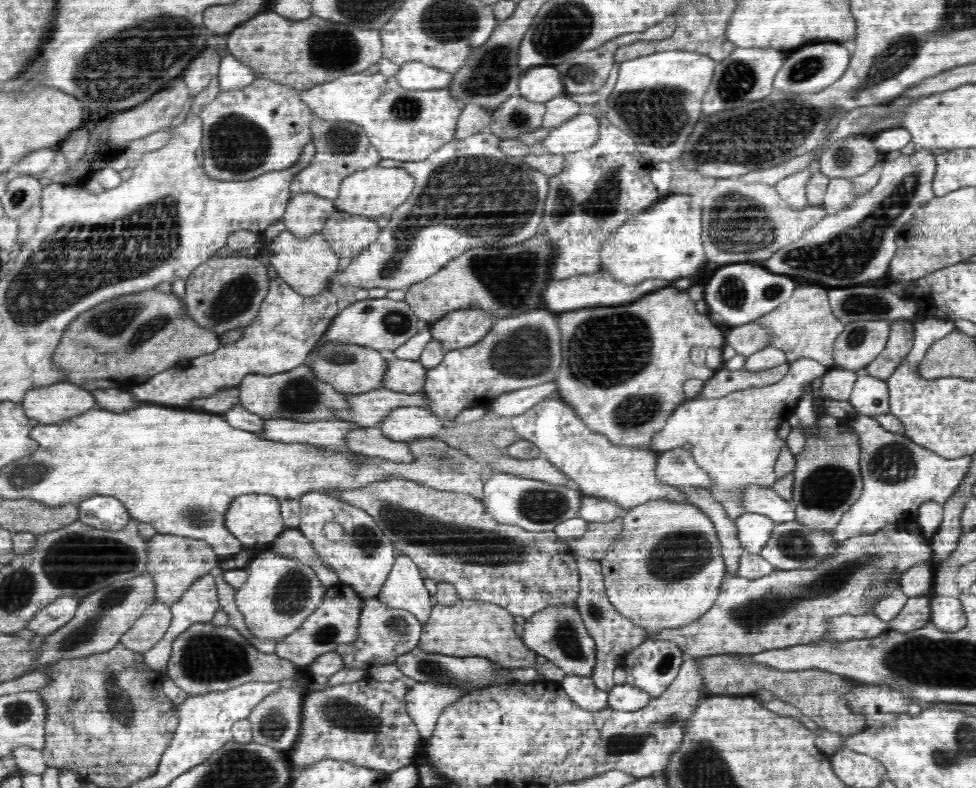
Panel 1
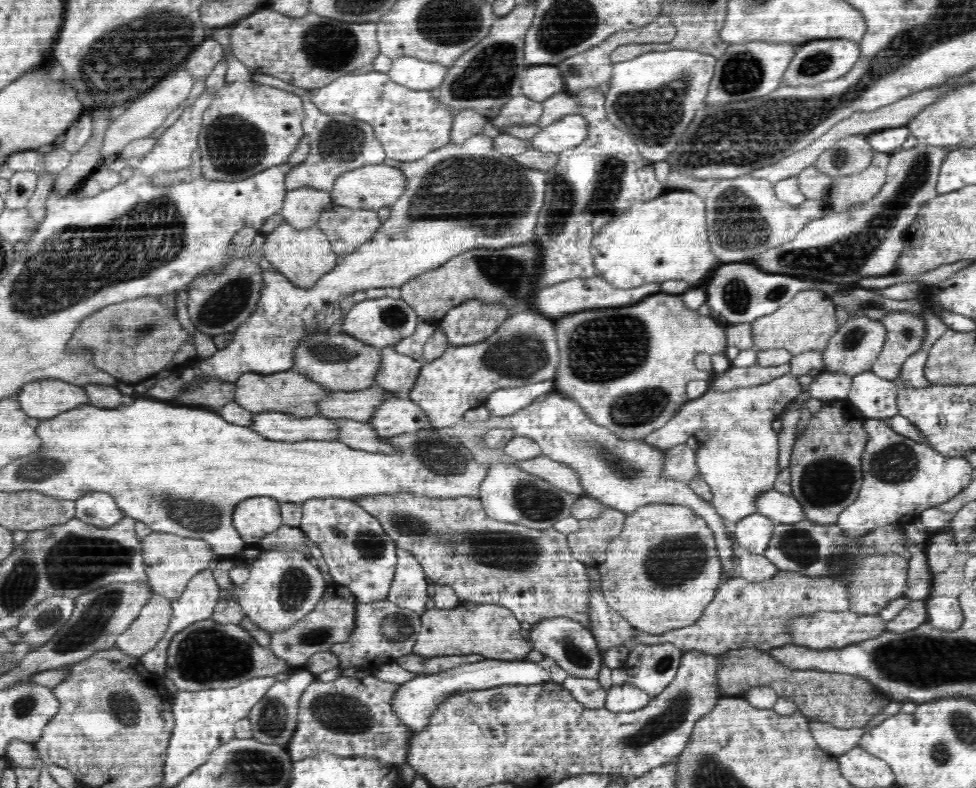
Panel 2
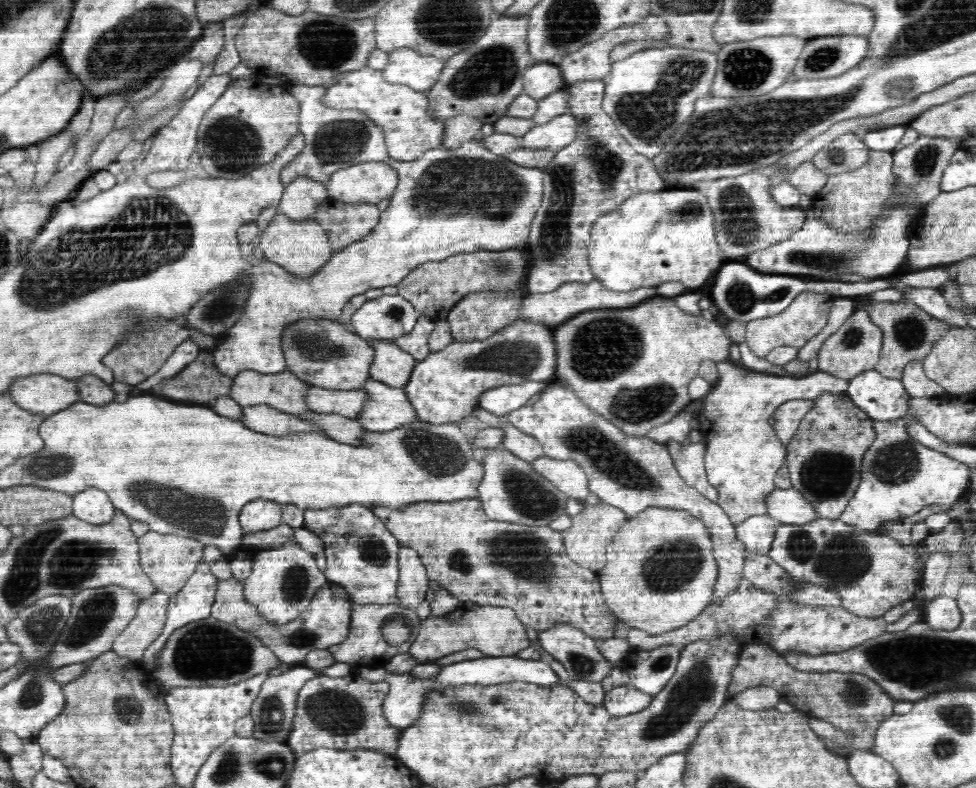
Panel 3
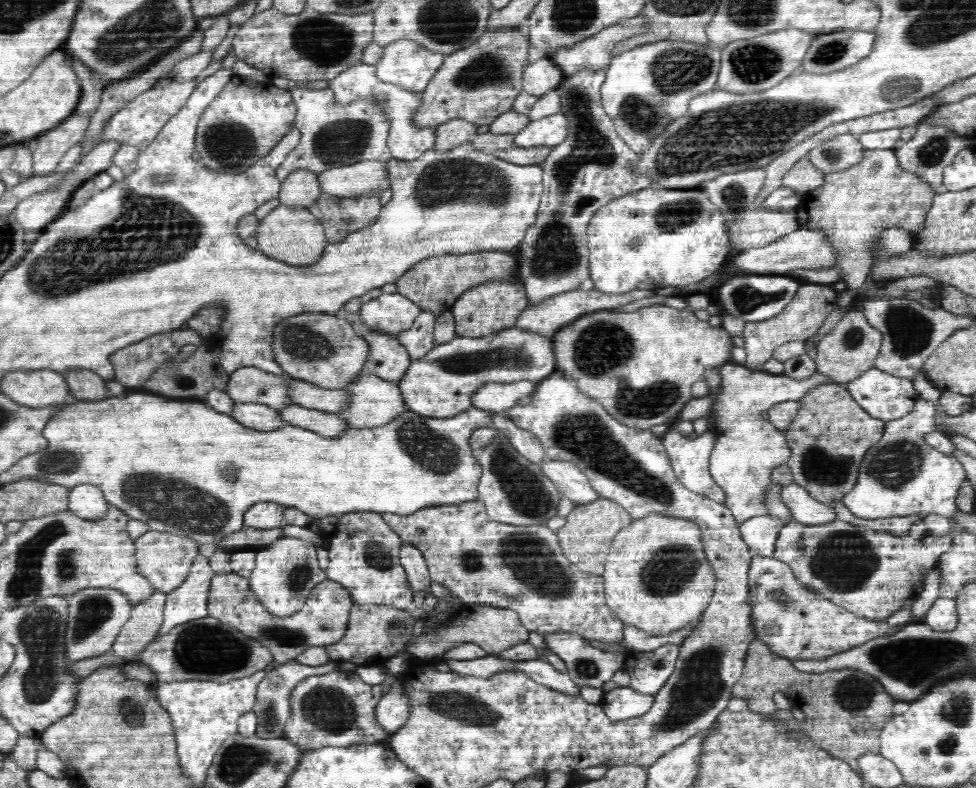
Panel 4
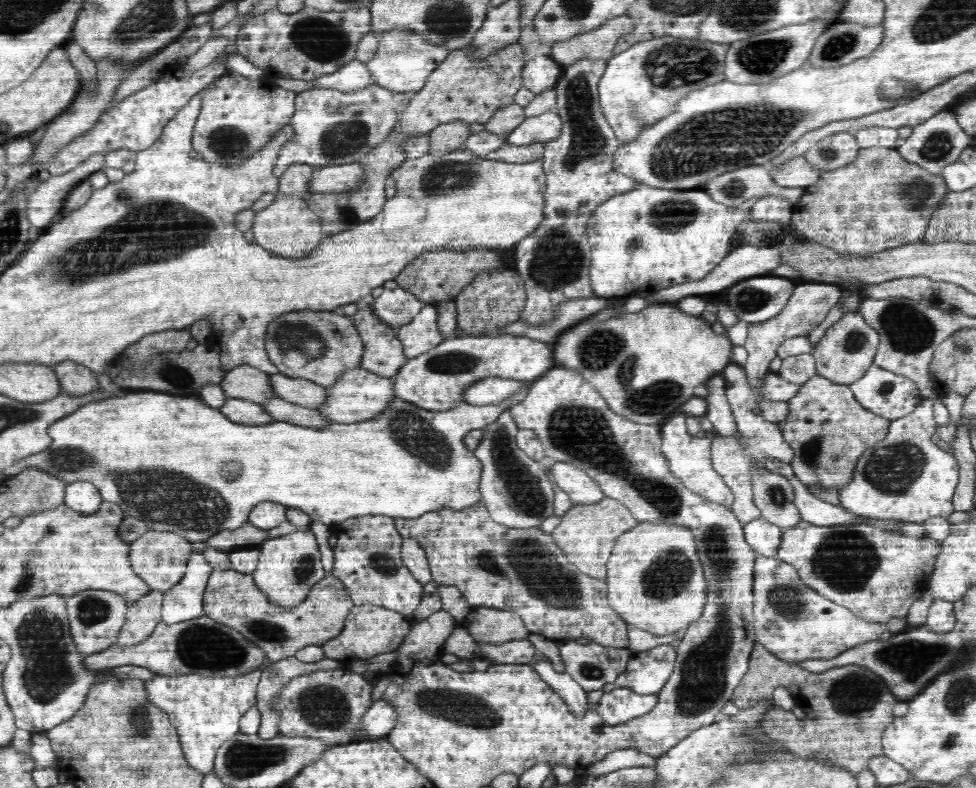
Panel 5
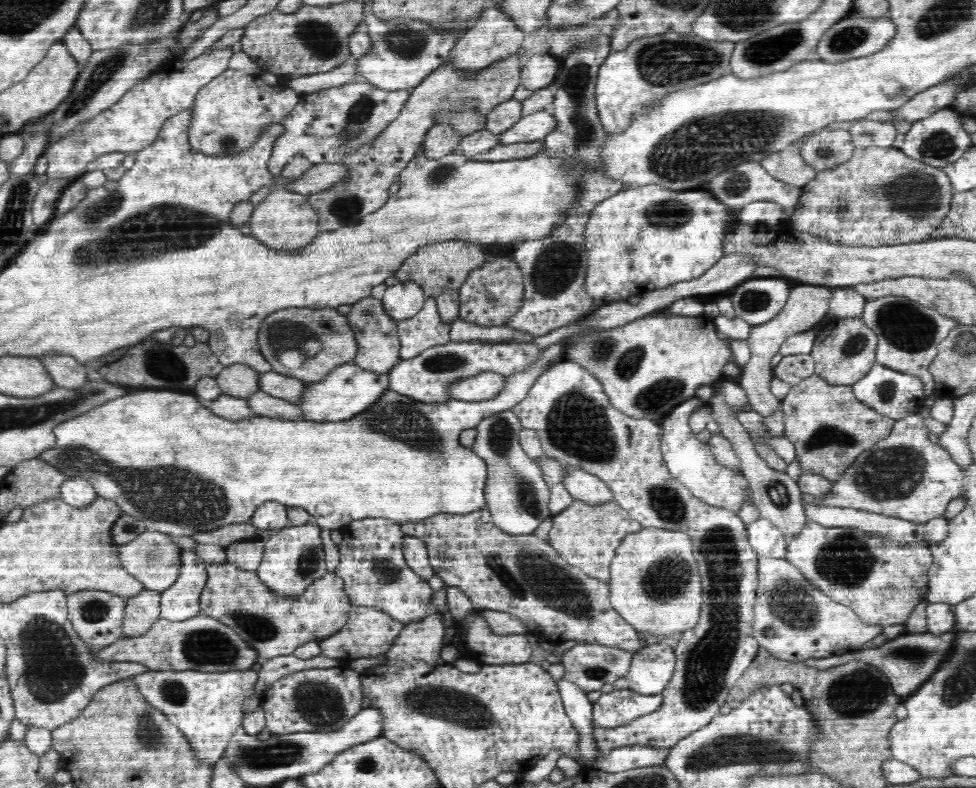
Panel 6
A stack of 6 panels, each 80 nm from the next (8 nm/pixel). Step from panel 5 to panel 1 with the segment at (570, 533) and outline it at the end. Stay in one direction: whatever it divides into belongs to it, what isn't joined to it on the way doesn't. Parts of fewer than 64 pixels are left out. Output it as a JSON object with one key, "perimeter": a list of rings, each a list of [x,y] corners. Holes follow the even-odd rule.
{"perimeter":[[[623,516],[614,518],[612,522],[590,522],[584,534],[569,542],[575,555],[593,561],[604,558],[616,535],[622,530]]]}

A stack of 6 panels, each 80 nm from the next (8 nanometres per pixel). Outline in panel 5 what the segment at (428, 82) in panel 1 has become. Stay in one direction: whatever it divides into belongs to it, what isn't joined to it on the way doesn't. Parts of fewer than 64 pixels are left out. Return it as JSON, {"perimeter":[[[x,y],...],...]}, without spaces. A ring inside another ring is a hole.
{"perimeter":[[[404,26],[392,28],[392,30],[375,30],[372,28],[377,38],[376,54],[366,62],[368,72],[372,73],[372,80],[376,84],[394,92],[418,91],[426,82],[433,70],[436,70],[442,61],[451,52],[446,46],[439,43],[432,43],[423,38],[422,34],[416,34]]]}

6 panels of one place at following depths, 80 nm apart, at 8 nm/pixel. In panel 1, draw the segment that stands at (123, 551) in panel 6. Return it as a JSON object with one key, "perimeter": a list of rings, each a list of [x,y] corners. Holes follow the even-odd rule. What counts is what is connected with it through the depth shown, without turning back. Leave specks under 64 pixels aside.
{"perimeter":[[[158,532],[148,539],[146,570],[154,581],[156,599],[166,605],[178,602],[184,592],[192,586],[192,582],[196,582],[201,575],[208,574],[212,568],[216,568],[220,561],[213,548],[202,540],[175,537],[172,534]]]}

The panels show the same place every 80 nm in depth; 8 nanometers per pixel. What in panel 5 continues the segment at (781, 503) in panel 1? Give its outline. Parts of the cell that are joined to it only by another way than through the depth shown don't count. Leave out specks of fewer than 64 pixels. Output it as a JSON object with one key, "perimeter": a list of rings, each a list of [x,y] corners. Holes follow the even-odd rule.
{"perimeter":[[[795,475],[789,481],[792,485],[792,489],[794,489],[794,493],[796,493],[793,503],[796,505],[796,508],[799,508],[799,513],[803,521],[808,521],[816,525],[830,526],[844,523],[861,523],[860,521],[858,521],[858,517],[863,517],[863,520],[872,519],[866,516],[859,516],[857,514],[854,514],[848,509],[844,509],[844,507],[842,506],[832,505],[832,503],[828,502],[822,502],[820,498],[816,498],[814,494],[811,494],[809,492],[809,489],[804,486],[804,484],[802,484],[802,482],[800,482]]]}

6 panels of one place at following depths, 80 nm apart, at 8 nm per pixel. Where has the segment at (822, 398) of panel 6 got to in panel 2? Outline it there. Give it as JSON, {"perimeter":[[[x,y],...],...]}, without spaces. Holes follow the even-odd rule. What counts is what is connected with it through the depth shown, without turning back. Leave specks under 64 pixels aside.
{"perimeter":[[[848,398],[826,400],[821,410],[812,415],[803,435],[793,443],[792,454],[789,456],[791,494],[801,504],[804,518],[808,522],[837,523],[839,514],[856,502],[863,486],[861,460],[870,438],[864,428],[867,420]]]}

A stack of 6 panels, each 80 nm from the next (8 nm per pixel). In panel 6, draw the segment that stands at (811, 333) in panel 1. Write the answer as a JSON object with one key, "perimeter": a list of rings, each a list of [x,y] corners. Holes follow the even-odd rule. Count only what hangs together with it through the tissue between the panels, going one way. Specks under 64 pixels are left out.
{"perimeter":[[[794,284],[784,308],[771,321],[752,326],[747,338],[750,347],[751,358],[741,368],[740,382],[742,389],[747,393],[748,402],[752,405],[755,414],[762,418],[772,416],[778,410],[782,410],[781,400],[774,397],[770,391],[774,369],[770,365],[772,358],[779,351],[782,343],[793,334],[800,331],[808,331],[814,326],[820,326],[828,313],[832,298],[832,288],[820,285]]]}

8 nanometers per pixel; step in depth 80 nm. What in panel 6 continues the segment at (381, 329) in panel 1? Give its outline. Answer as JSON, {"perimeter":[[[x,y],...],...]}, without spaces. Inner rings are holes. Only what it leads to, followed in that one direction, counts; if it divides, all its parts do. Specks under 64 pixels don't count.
{"perimeter":[[[409,280],[387,287],[381,302],[387,314],[396,321],[400,321],[418,314],[425,300],[426,295],[424,295],[422,285]]]}

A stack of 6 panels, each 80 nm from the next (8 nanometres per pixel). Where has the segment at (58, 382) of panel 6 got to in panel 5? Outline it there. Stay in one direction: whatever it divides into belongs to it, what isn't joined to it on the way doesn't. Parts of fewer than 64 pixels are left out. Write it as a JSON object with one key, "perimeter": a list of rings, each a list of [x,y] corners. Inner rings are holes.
{"perimeter":[[[65,361],[52,367],[64,393],[82,396],[100,389],[95,373],[74,361]]]}

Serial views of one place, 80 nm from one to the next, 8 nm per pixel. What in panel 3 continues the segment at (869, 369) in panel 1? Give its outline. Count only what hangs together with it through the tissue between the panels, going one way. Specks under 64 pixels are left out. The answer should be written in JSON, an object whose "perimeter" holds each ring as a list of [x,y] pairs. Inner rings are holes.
{"perimeter":[[[912,301],[874,302],[868,312],[872,322],[878,325],[883,333],[880,361],[876,364],[875,370],[887,378],[901,379],[906,364],[912,360],[924,360],[931,353],[936,342],[950,329],[945,321],[932,317]]]}

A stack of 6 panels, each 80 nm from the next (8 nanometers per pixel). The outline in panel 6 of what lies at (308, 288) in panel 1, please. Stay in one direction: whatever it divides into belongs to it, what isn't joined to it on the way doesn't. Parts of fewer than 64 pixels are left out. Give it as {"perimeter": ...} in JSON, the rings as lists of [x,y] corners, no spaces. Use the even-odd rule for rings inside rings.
{"perimeter":[[[274,188],[257,207],[253,207],[249,219],[250,235],[266,246],[272,246],[274,250],[286,250],[286,252],[300,250],[300,246],[312,242],[317,234],[320,234],[316,216],[316,211],[310,206],[306,195],[286,188]]]}

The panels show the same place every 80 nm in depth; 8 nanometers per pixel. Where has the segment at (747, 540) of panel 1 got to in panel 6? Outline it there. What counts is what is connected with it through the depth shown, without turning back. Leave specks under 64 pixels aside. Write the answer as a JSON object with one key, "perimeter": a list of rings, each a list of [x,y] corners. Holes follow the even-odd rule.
{"perimeter":[[[758,518],[747,525],[747,533],[751,547],[760,557],[784,559],[789,538],[771,520]]]}

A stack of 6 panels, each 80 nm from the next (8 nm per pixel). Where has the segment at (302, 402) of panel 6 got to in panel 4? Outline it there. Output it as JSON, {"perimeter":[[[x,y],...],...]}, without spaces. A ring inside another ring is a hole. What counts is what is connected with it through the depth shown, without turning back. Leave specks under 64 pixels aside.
{"perimeter":[[[376,374],[358,376],[346,386],[346,389],[348,389],[348,394],[352,396],[352,400],[350,400],[350,406],[346,408],[346,412],[338,415],[338,418],[341,418],[341,421],[346,422],[352,429],[380,428],[409,410],[398,384],[379,378]]]}

